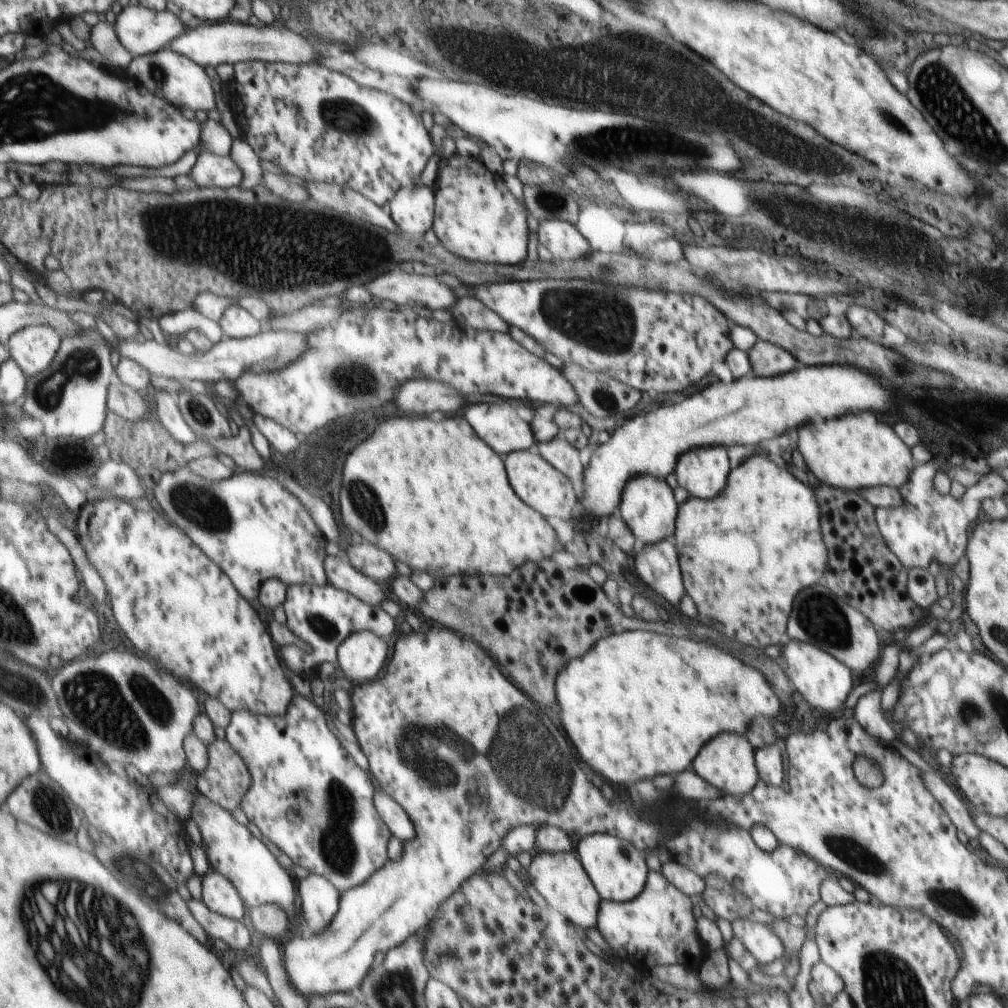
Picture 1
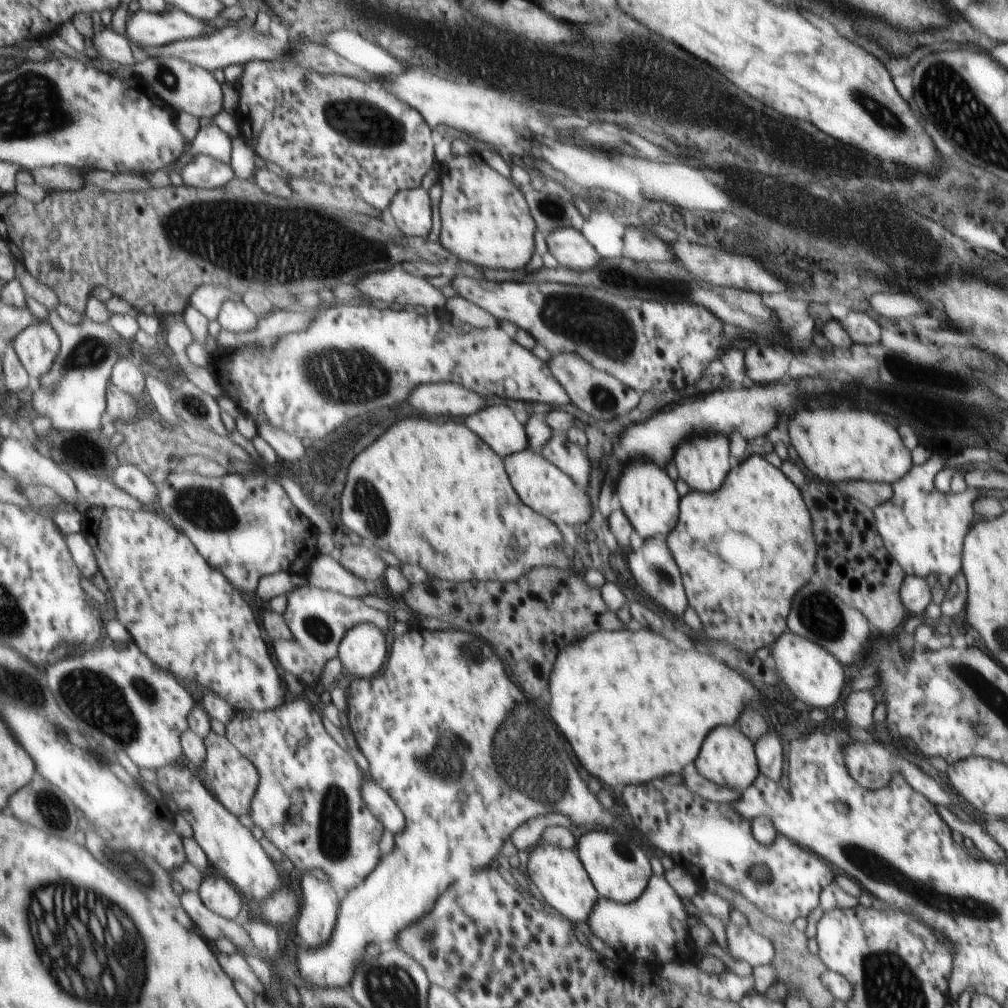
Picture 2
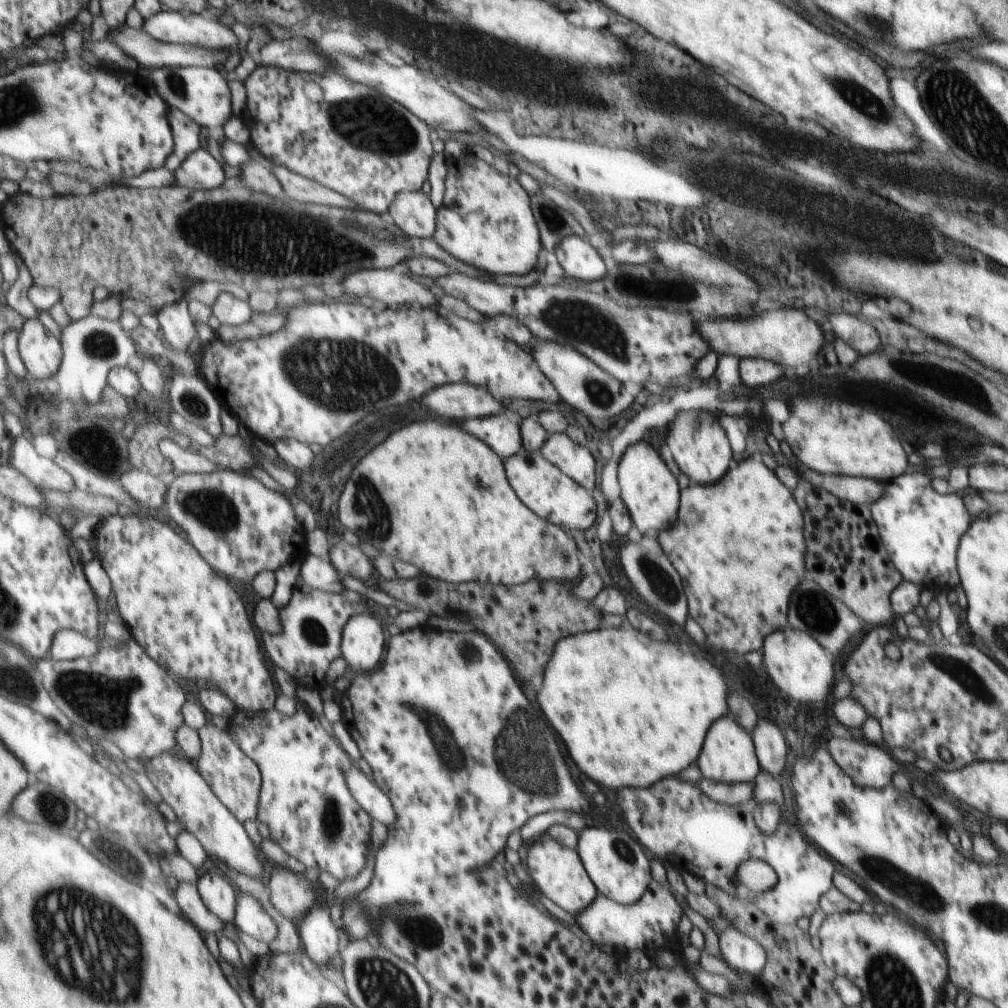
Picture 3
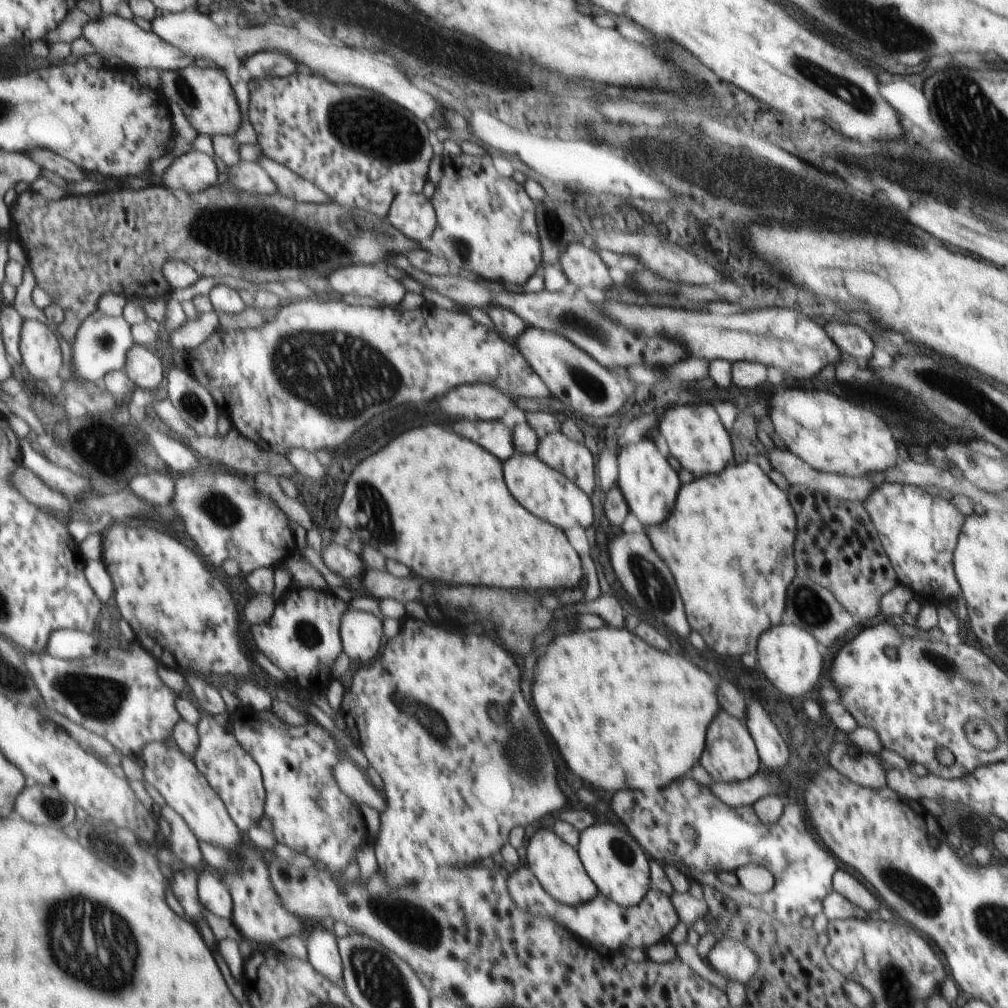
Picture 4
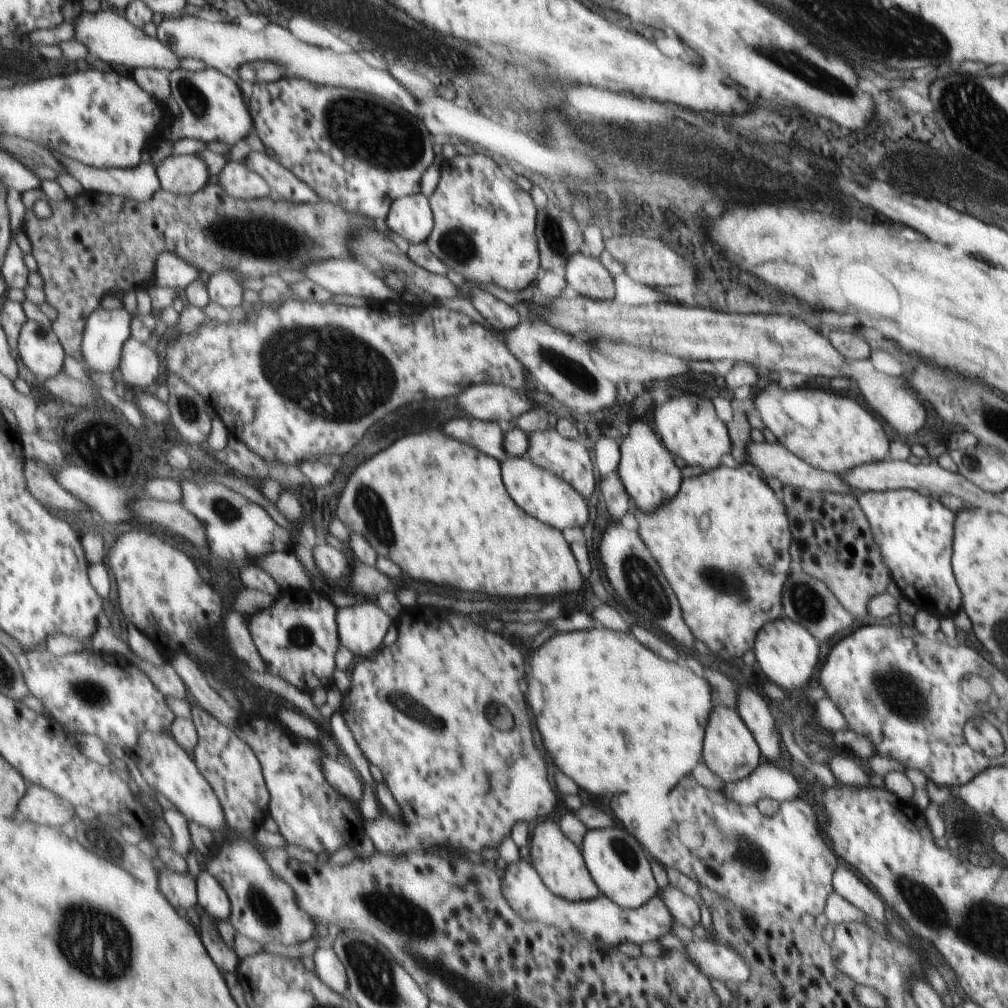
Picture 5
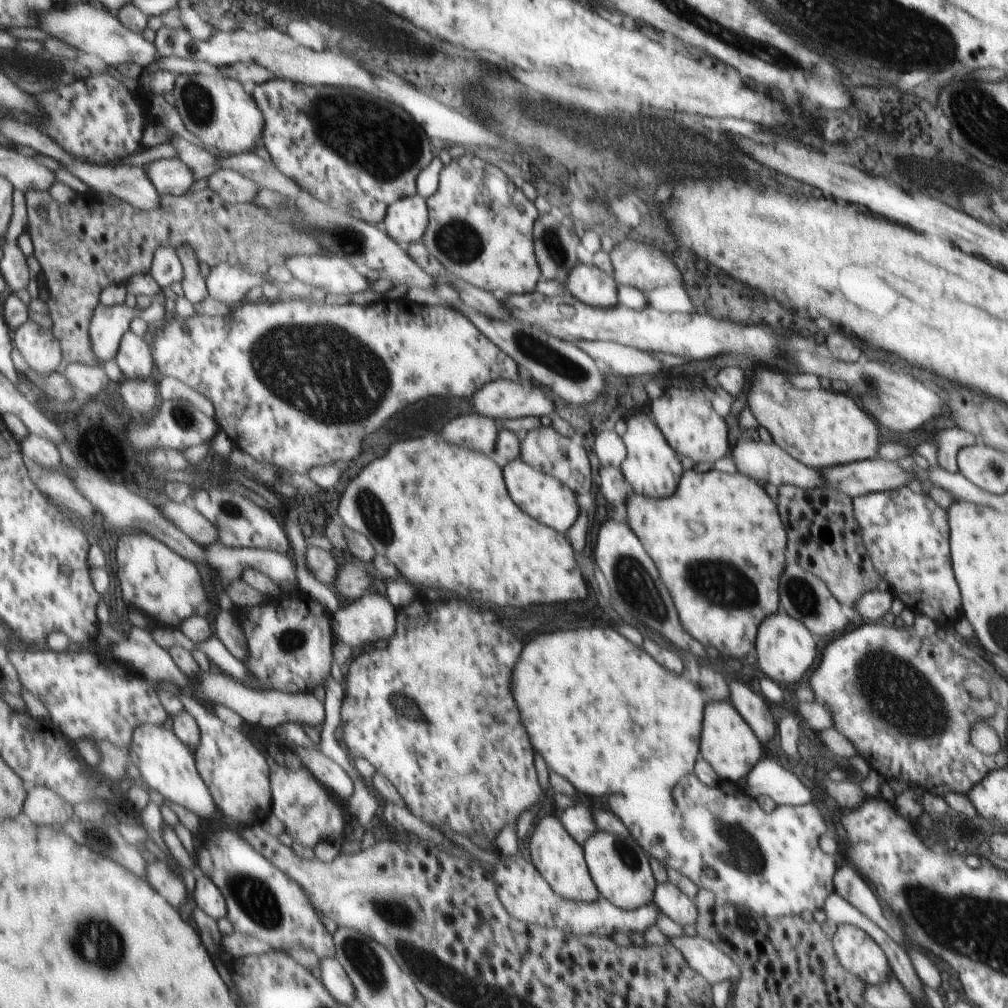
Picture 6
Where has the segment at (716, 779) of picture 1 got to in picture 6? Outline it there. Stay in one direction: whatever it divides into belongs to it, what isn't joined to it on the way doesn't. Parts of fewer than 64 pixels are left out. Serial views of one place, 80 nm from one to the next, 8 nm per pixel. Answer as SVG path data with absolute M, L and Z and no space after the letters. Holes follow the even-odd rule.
M729 700L705 702L700 736L700 756L711 766L719 780L736 782L746 776L761 758L761 740Z

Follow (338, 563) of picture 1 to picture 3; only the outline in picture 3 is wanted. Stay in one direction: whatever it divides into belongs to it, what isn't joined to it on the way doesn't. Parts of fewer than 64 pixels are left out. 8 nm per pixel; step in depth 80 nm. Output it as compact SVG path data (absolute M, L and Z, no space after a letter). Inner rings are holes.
M311 554L307 556L309 558L300 567L298 584L330 593L339 593L344 589L331 559L322 559ZM301 578L305 584L301 582Z

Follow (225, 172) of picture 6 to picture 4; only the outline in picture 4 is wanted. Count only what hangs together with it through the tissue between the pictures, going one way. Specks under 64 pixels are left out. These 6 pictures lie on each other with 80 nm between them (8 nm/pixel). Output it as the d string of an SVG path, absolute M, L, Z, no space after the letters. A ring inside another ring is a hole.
M241 161L227 168L228 180L238 190L256 195L278 192L275 181L257 161Z

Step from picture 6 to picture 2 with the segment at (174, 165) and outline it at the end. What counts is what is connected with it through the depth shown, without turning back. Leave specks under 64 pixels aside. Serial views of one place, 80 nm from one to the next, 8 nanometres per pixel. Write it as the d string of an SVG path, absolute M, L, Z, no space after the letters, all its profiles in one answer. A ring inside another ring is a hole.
M200 154L189 161L179 172L183 185L214 189L226 185L236 176L231 164L225 164L211 155Z

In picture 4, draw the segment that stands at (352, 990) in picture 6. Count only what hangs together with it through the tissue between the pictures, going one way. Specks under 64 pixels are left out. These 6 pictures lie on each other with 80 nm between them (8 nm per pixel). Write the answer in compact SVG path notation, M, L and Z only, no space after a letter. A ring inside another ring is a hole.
M317 926L307 938L310 963L331 983L344 986L344 962L339 950L338 938L323 926Z

